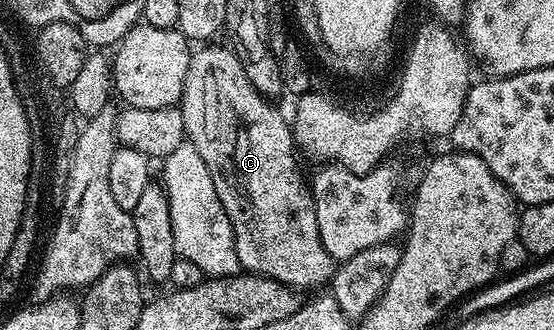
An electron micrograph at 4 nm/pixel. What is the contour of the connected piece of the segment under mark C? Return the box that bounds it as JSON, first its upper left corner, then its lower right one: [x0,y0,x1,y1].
[181,45,335,289]

